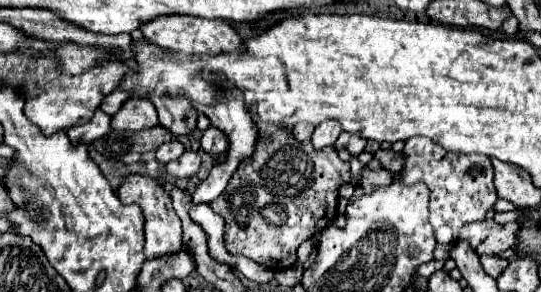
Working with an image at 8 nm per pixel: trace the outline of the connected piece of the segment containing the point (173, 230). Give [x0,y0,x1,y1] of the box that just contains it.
[119,176,181,258]

